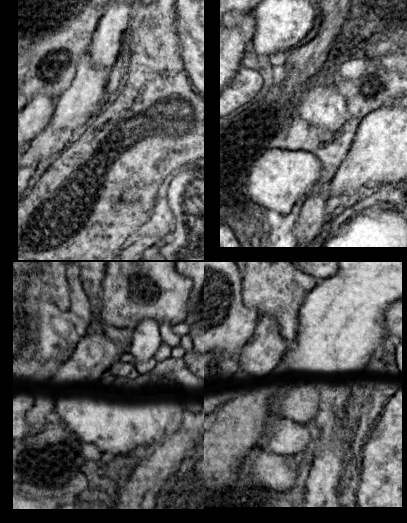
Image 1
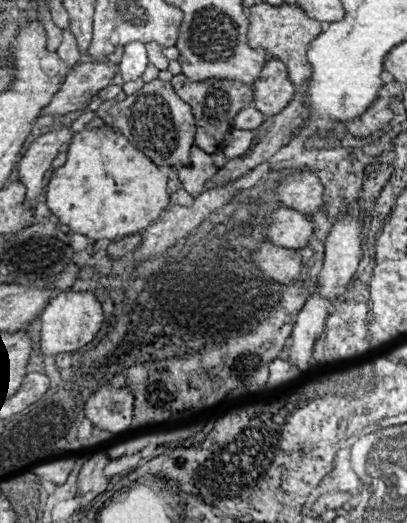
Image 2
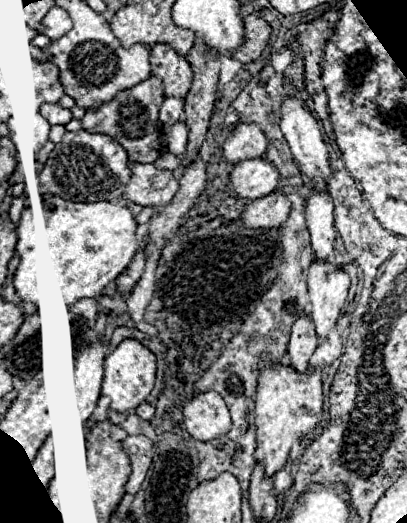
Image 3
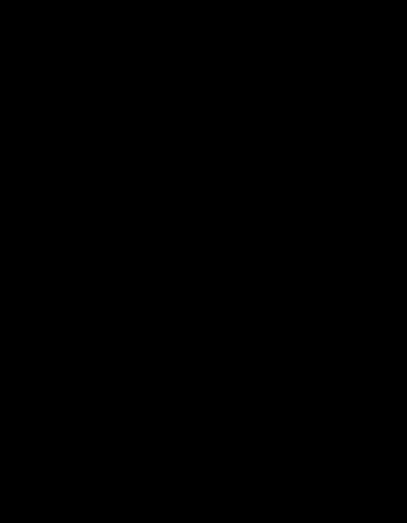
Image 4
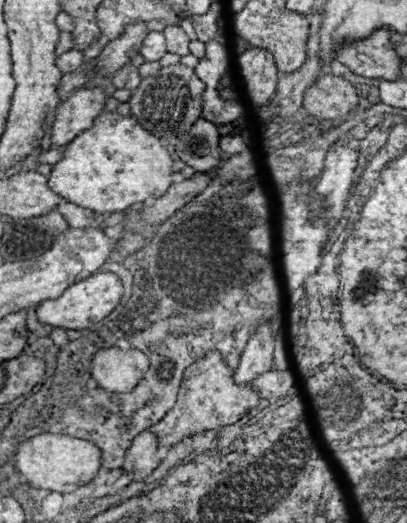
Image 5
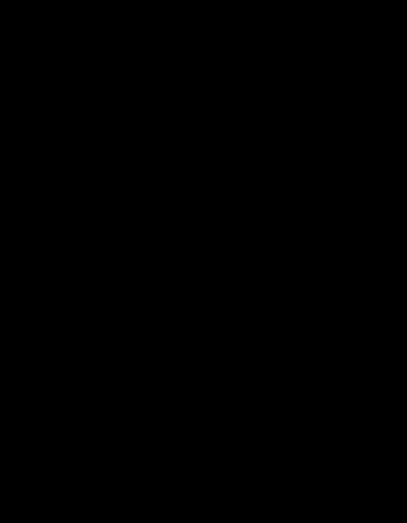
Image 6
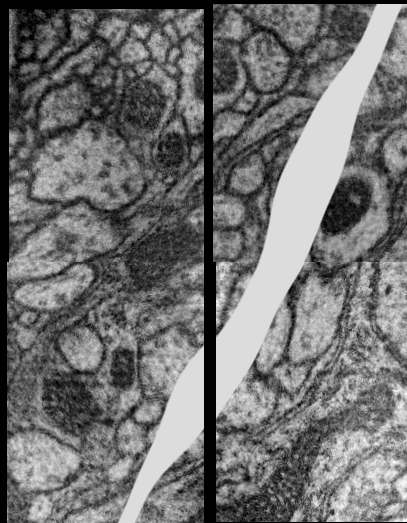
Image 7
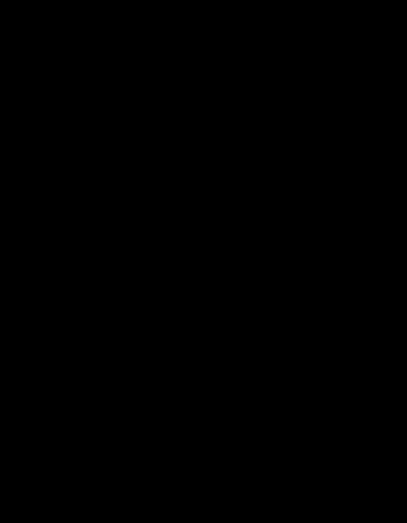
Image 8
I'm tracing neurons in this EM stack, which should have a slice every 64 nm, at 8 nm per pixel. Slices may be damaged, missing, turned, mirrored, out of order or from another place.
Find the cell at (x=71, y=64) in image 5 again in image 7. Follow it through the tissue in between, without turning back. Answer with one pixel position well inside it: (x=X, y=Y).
(x=32, y=69)

